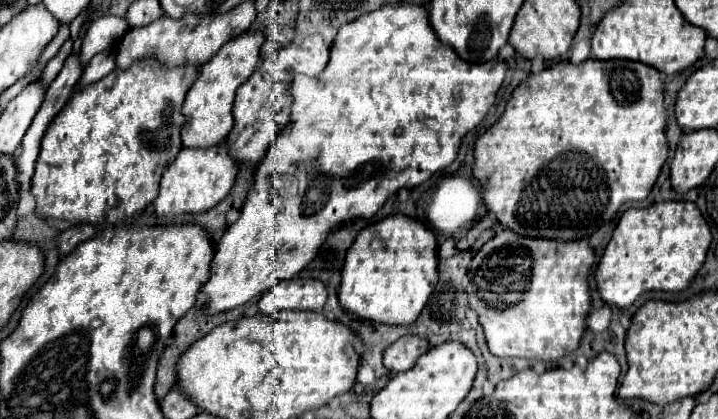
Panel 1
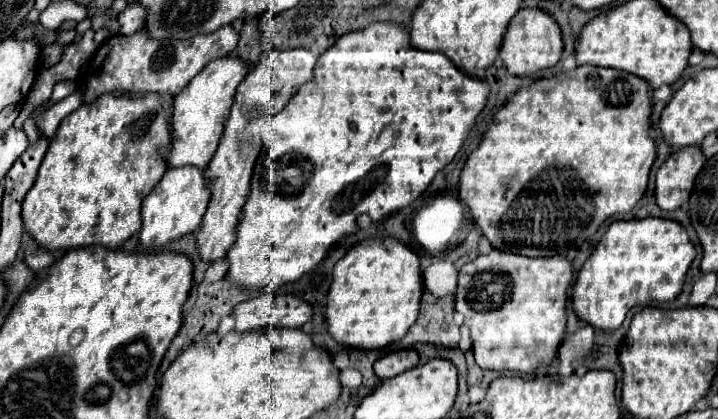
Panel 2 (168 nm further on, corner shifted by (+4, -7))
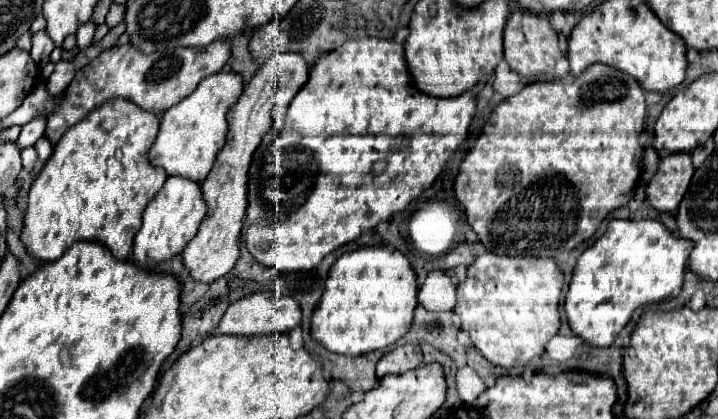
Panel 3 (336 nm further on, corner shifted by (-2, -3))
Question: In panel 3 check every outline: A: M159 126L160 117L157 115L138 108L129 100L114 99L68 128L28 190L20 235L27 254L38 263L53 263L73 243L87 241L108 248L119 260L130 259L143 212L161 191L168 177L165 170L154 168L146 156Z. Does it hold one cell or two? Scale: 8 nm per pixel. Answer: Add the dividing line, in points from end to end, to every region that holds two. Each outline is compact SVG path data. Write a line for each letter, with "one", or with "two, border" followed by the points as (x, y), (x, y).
A: one

